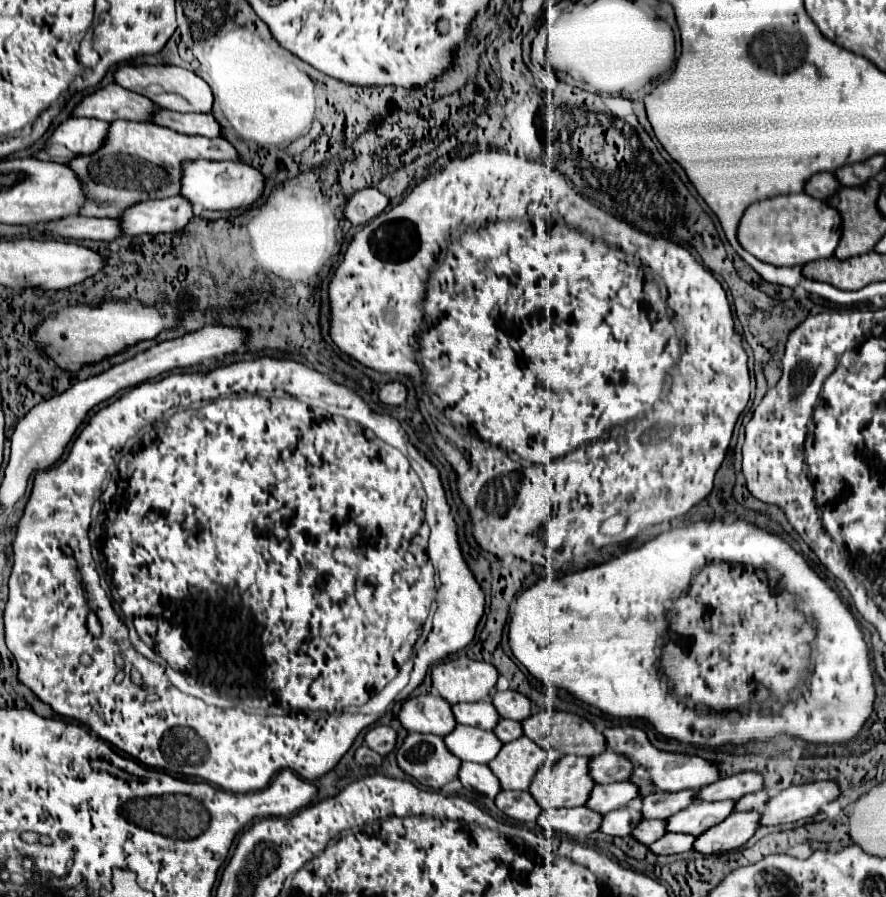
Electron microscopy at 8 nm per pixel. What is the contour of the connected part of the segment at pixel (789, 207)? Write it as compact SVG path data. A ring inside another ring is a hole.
M809 194L773 196L749 206L739 222L739 244L755 258L775 266L797 266L833 256L841 238L841 216L829 204Z

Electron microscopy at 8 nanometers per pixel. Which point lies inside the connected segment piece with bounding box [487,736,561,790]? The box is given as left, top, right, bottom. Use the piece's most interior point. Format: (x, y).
(514, 766)

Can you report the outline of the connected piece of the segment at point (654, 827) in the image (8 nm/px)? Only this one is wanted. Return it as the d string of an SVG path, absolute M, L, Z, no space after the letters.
M641 820L633 830L631 830L631 838L635 838L637 842L649 846L651 842L655 842L657 838L661 838L665 834L665 822L657 822L657 820Z

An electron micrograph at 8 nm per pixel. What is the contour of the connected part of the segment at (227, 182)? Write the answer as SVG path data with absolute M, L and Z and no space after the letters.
M193 160L181 164L181 190L179 194L193 204L197 210L235 210L249 208L263 192L263 176L259 170L253 170L247 164L237 160L229 162L209 162Z

